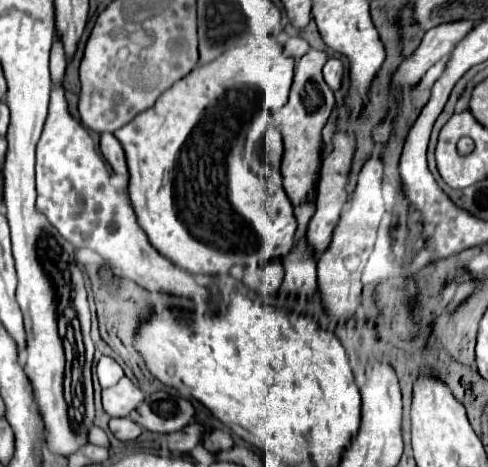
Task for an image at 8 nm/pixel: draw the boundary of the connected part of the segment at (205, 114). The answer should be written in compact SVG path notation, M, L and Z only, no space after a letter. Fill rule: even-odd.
M276 36L230 48L216 60L198 64L188 76L184 76L184 80L178 80L168 88L152 108L140 112L132 122L114 132L126 152L130 172L128 196L140 228L162 256L190 274L228 274L232 266L248 266L246 260L250 254L258 254L258 262L268 262L272 258L284 258L294 248L298 226L294 214L288 214L288 210L276 210L272 216L268 212L266 184L260 176L252 174L242 160L242 142L252 126L254 114L264 108L264 94L278 94L278 108L282 108L288 100L294 68L296 58L284 52L284 46ZM248 80L268 80L268 84L264 86L262 82L262 86L254 84L248 88ZM258 224L264 228L272 228L274 224L274 236L268 246L262 242Z

